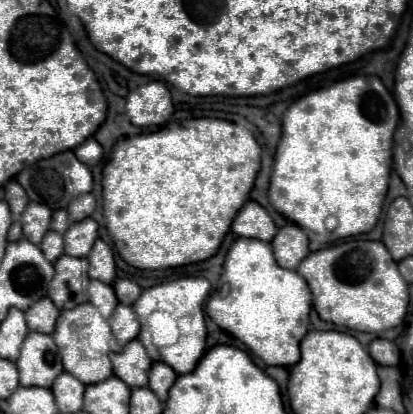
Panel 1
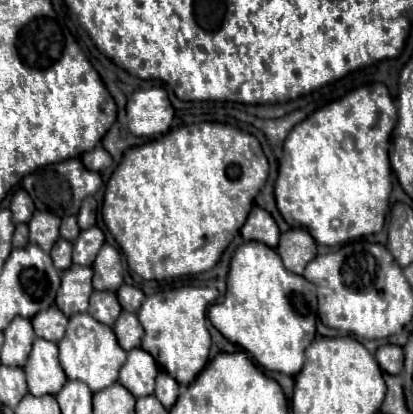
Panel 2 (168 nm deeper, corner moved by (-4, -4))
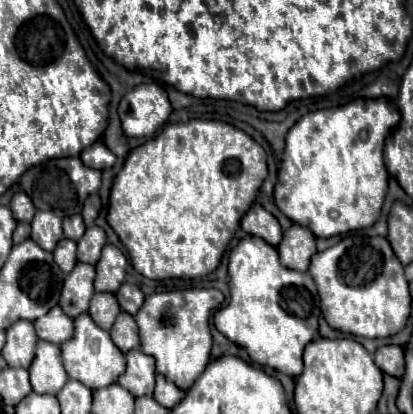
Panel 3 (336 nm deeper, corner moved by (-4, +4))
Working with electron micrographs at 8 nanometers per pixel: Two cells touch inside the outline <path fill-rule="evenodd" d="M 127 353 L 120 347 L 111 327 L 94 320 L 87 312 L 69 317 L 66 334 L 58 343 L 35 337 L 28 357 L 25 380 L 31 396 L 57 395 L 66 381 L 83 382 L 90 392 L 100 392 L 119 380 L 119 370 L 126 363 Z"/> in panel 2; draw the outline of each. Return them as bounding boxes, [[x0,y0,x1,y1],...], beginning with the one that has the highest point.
[[58,312,127,392],[23,337,69,396]]

